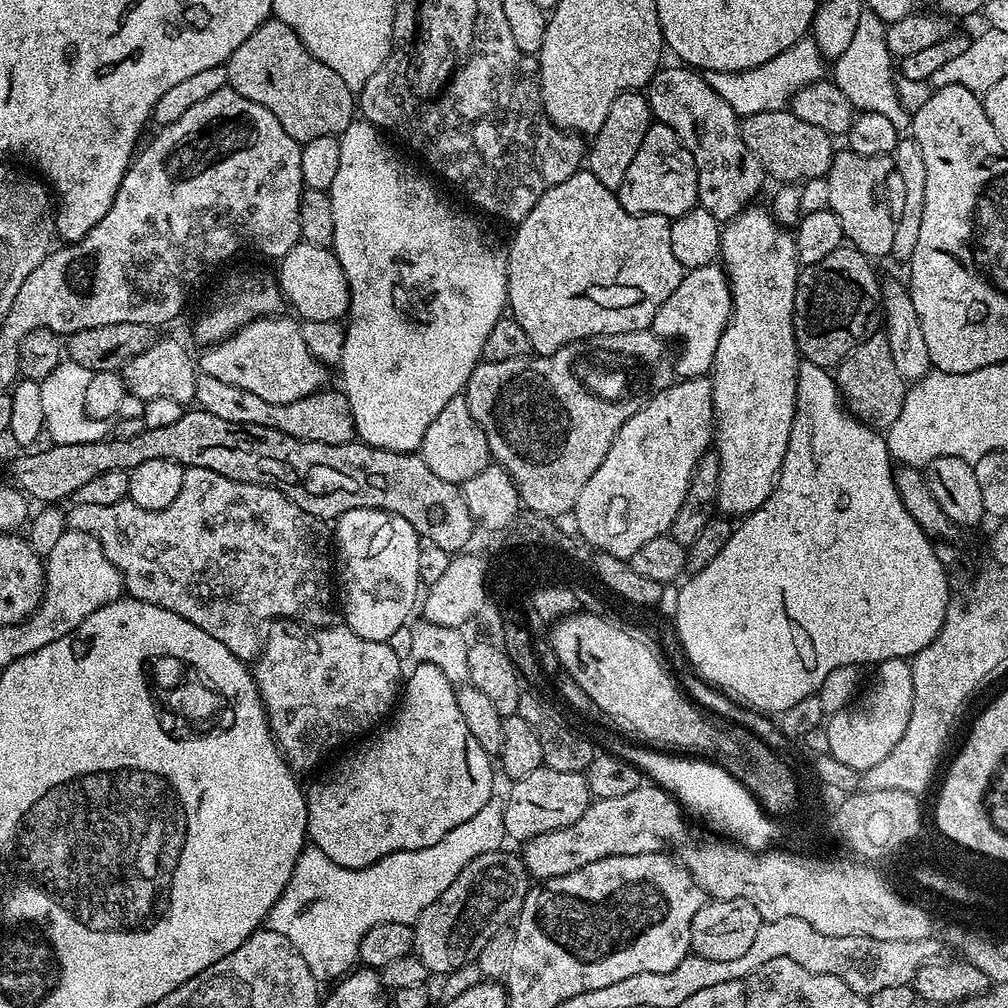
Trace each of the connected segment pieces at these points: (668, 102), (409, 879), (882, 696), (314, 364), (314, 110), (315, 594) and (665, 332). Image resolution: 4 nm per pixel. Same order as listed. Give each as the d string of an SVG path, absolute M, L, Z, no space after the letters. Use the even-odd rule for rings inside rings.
M687 66L661 67L652 75L646 95L653 117L659 123L670 126L674 134L690 150L694 166L698 170L698 204L710 210L721 222L734 219L753 203L766 181L764 168L746 150L746 142L740 133L741 117L723 98L718 98L707 79L699 71Z
M493 798L486 802L486 806L482 806L482 810L478 810L478 814L474 814L474 818L470 818L470 822L454 826L454 830L450 830L450 834L446 834L442 842L434 842L434 846L422 850L395 852L382 857L369 868L343 868L330 862L330 858L322 854L322 850L305 846L290 874L290 882L286 882L286 890L282 890L278 902L274 902L268 912L267 931L282 934L282 938L286 938L290 946L294 946L298 954L302 954L302 962L310 966L310 974L314 974L316 981L335 982L357 967L360 943L362 938L366 938L366 930L386 922L412 924L422 914L422 910L426 910L426 906L430 906L430 902L434 902L442 894L442 890L446 890L446 886L450 886L450 882L454 882L454 878L462 874L464 867L474 862L474 858L501 851L505 844L504 800Z
M890 658L875 665L872 685L865 687L851 704L827 717L829 734L827 755L832 760L850 766L853 772L863 774L870 766L878 766L894 746L898 738L906 734L906 722L910 722L910 710L914 706L914 678L907 659Z
M291 315L263 316L261 320L242 326L233 336L219 344L210 344L198 356L198 368L210 378L219 378L230 386L242 386L242 390L250 390L250 394L258 394L258 398L266 398L266 402L298 402L298 398L306 398L310 394L321 391L328 380L329 365L324 364L307 349L300 333L301 321Z
M269 18L265 24L258 26L258 30L254 30L254 34L250 34L250 38L246 38L246 42L238 46L238 50L234 50L226 67L227 87L242 94L242 98L250 98L250 102L266 106L266 110L270 110L270 114L274 114L274 118L282 122L282 130L286 130L286 134L290 134L290 138L294 138L301 146L314 138L339 138L357 115L358 100L354 90L346 86L346 82L342 82L342 78L338 78L338 74L334 74L334 70L330 70L326 62L318 62L318 58L314 58L314 54L306 50L298 34L294 34L294 30L290 30L290 26L286 26L286 22L281 20Z
M185 468L184 477L182 478L182 490L178 490L178 498L174 498L174 502L170 502L170 506L166 506L166 510L142 510L142 506L138 506L130 499L119 500L114 502L114 506L82 506L81 504L72 504L66 512L68 518L68 528L73 532L85 532L90 534L98 542L98 546L102 546L102 550L106 554L106 558L110 558L110 562L114 562L114 566L120 572L120 576L124 579L124 592L133 600L141 600L142 602L150 602L154 606L162 606L166 610L174 610L174 614L178 614L178 618L186 618L186 622L194 622L194 626L198 626L202 630L206 630L206 634L211 634L214 638L218 638L218 642L222 642L222 646L226 646L226 650L230 650L230 654L234 654L238 659L245 662L255 661L260 655L262 647L261 633L256 633L256 627L259 624L267 625L269 622L276 622L283 618L288 622L299 622L304 626L312 628L327 628L333 623L332 620L332 564L334 568L334 560L328 557L328 540L330 544L330 532L326 529L325 521L320 520L314 514L310 514L306 510L302 510L302 506L298 506L294 502L290 502L290 498L286 498L279 490L267 484L247 484L241 480L231 480L222 474L218 474L209 468Z
M713 262L685 271L682 282L678 282L678 290L674 290L674 294L662 302L651 326L657 336L677 336L684 343L680 348L680 357L676 360L677 377L691 378L711 373L718 350L718 338L722 338L731 313L732 291L728 285L728 273L719 263Z

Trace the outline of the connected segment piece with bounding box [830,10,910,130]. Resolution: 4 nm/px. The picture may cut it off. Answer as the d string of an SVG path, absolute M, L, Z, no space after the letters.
M864 10L855 27L854 38L850 46L843 51L830 68L831 79L846 94L852 103L853 109L882 114L898 130L904 130L910 124L910 112L900 105L900 96L896 93L896 84L892 81L894 76L894 58L886 46L884 37L885 21L878 18L878 14Z

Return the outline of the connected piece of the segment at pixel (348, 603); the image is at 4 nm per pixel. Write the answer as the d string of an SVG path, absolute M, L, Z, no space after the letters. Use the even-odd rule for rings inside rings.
M359 508L358 510L350 510L346 514L338 517L338 523L334 528L334 540L340 543L340 560L338 556L338 564L344 567L344 620L343 623L354 634L358 634L358 638L366 638L370 642L388 642L393 638L392 635L399 630L404 624L404 619L412 612L412 607L417 607L418 596L416 600L416 591L422 588L420 575L418 574L418 554L420 553L420 545L422 543L420 536L414 530L414 526L410 526L410 522L406 522L406 518L395 516L393 512L383 512L377 508Z

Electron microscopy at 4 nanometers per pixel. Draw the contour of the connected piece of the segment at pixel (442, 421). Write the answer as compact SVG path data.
M463 395L450 398L450 402L442 406L442 414L438 414L434 422L430 422L418 452L424 457L426 466L430 466L434 474L438 474L438 478L457 486L462 486L467 480L474 478L474 474L482 474L482 470L486 470L492 460L486 434L482 426L474 420L474 414L470 414L470 406Z

